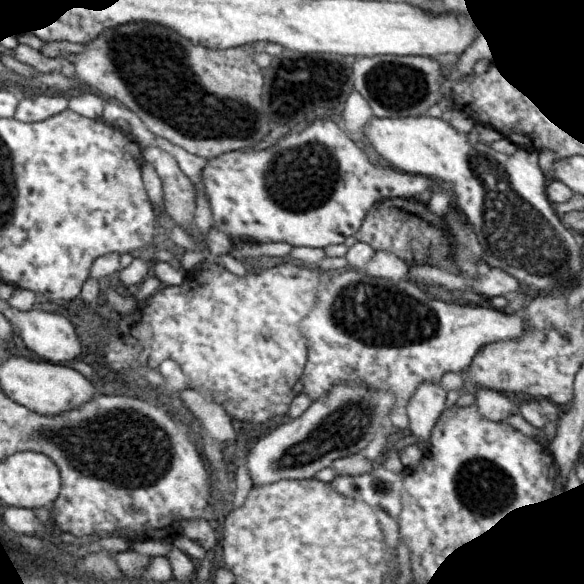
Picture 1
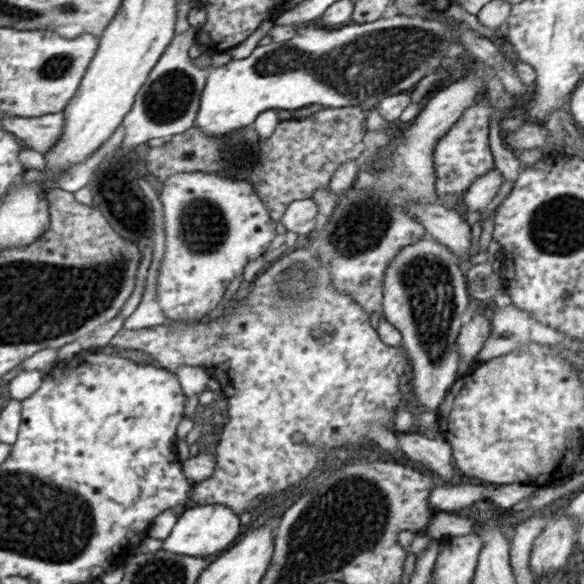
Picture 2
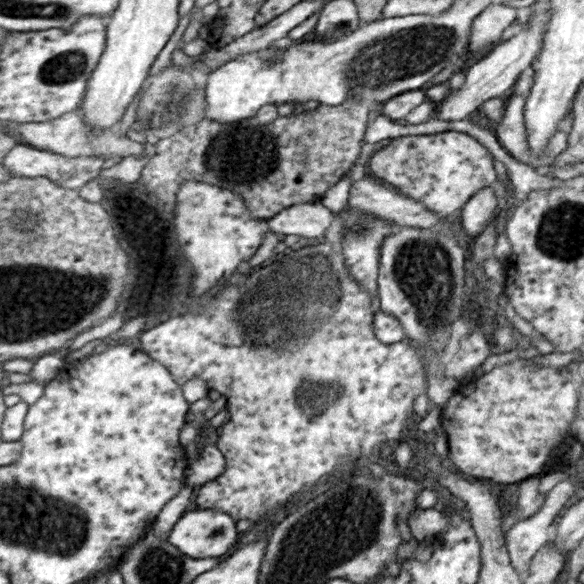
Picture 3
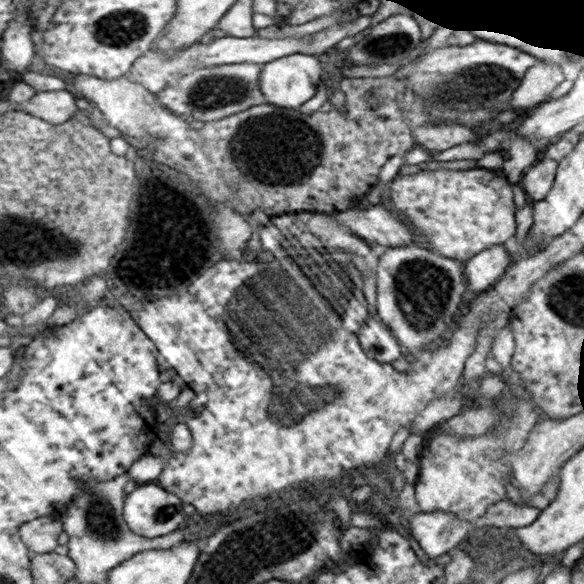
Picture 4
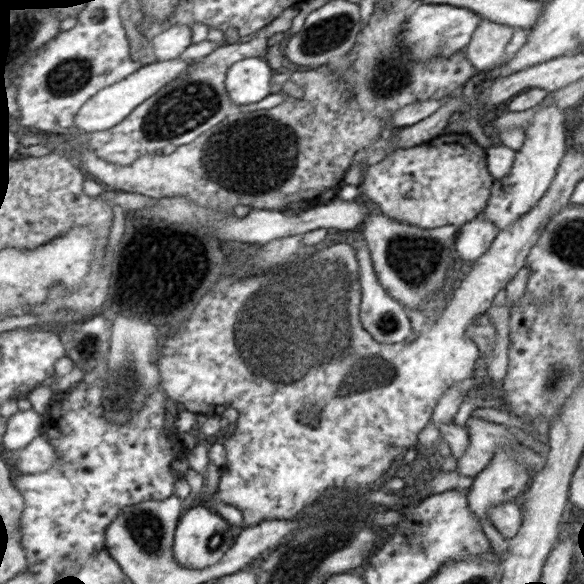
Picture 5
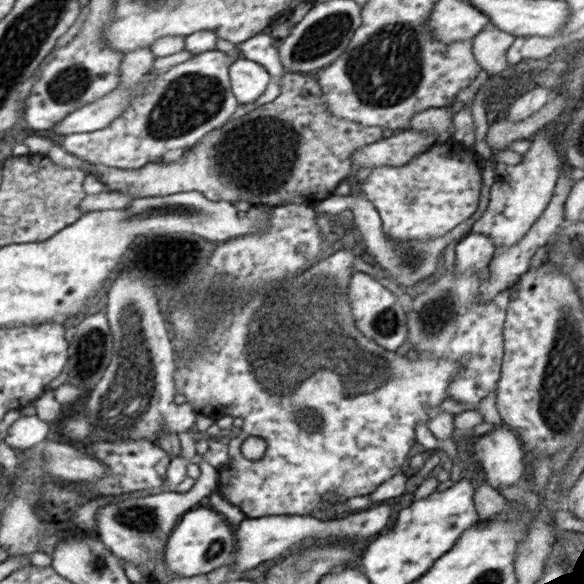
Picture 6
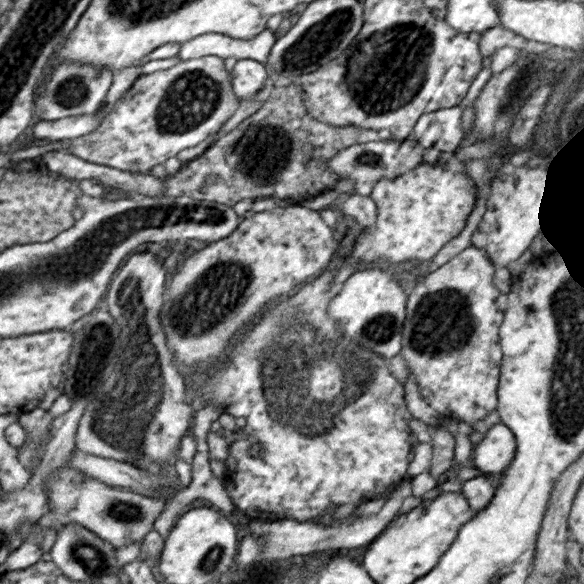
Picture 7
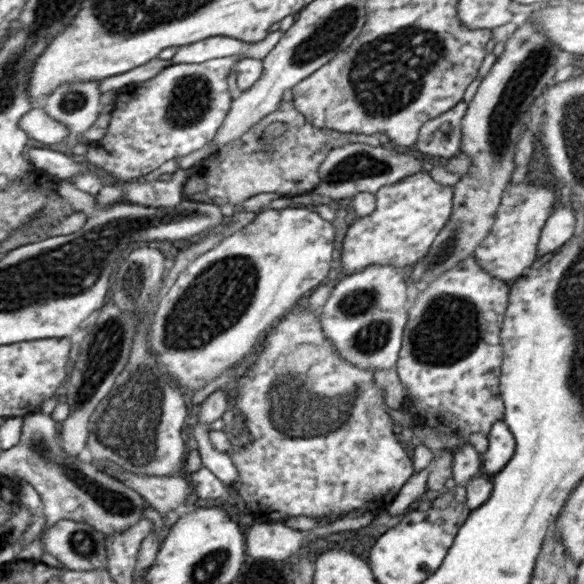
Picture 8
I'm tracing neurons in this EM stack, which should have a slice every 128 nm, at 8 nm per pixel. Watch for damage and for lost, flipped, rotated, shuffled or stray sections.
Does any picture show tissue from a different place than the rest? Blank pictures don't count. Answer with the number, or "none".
none

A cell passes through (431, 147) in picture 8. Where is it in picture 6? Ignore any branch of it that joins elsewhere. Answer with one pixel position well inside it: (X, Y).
(439, 120)

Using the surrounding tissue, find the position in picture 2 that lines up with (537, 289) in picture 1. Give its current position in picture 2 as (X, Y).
(410, 77)

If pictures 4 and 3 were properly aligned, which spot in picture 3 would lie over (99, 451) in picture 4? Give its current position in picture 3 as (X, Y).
(138, 489)

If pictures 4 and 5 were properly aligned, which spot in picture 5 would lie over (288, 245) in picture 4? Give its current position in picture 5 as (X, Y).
(278, 247)

